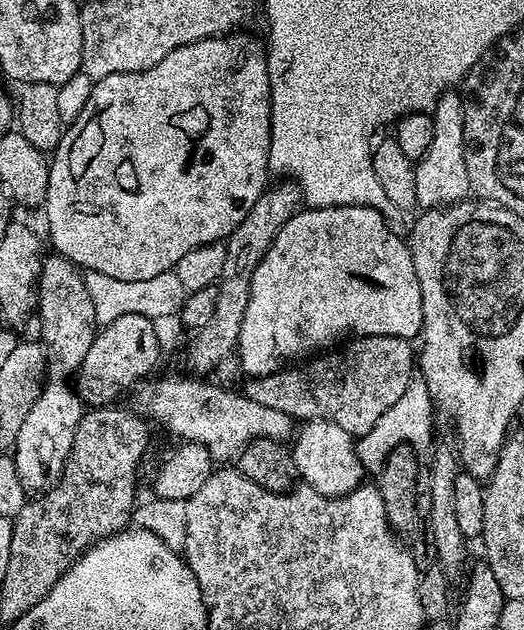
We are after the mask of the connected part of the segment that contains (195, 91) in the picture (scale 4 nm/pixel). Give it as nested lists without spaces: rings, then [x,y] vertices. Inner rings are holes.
[[[234,31],[229,35],[219,35],[217,37],[205,37],[196,43],[188,43],[176,47],[172,51],[168,51],[168,55],[164,55],[164,59],[160,59],[160,63],[156,63],[152,67],[148,67],[142,71],[135,73],[113,73],[107,77],[100,77],[95,80],[92,87],[92,95],[88,95],[88,103],[84,103],[84,111],[80,111],[80,115],[75,121],[69,122],[68,128],[63,132],[57,149],[53,150],[52,156],[49,158],[50,174],[48,175],[47,195],[44,202],[44,210],[46,209],[46,225],[50,228],[50,241],[54,244],[53,252],[59,257],[66,257],[72,264],[77,265],[84,271],[92,271],[102,275],[112,275],[112,279],[124,279],[125,281],[143,281],[144,279],[152,279],[161,273],[169,273],[173,270],[176,263],[180,263],[180,259],[187,251],[192,251],[192,247],[200,247],[204,243],[212,243],[213,241],[221,241],[230,236],[231,231],[238,226],[244,219],[244,215],[248,215],[248,211],[252,211],[252,207],[256,203],[256,199],[260,199],[260,195],[266,192],[268,188],[268,174],[270,173],[270,164],[268,163],[268,155],[270,154],[270,80],[268,79],[268,71],[266,70],[266,49],[254,37],[249,37],[243,31]]]

